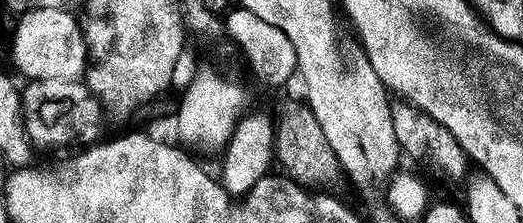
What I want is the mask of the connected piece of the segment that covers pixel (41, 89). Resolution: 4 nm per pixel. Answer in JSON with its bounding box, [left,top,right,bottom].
[21,79,105,148]

